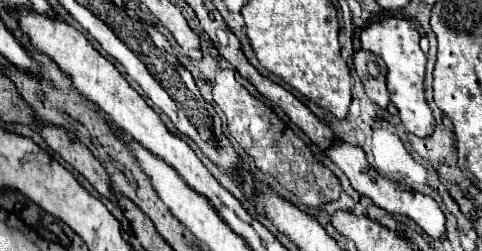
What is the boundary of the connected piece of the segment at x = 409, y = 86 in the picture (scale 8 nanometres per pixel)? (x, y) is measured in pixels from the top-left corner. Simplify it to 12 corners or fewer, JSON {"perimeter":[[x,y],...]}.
{"perimeter":[[397,16],[361,32],[387,68],[387,90],[403,126],[433,134],[423,94],[425,54],[415,26]]}

